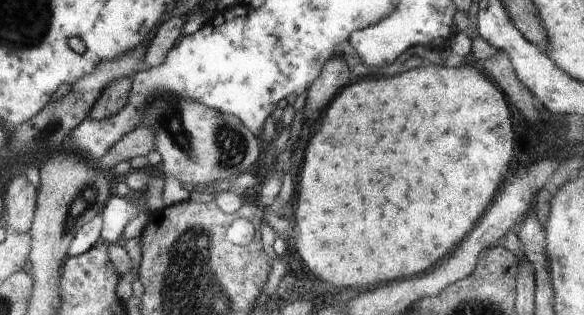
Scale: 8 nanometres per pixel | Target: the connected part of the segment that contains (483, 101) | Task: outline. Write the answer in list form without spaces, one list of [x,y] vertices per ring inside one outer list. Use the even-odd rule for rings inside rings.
[[[424,63],[416,70],[410,70],[400,76],[392,78],[376,78],[376,80],[362,80],[344,87],[334,100],[327,106],[326,114],[320,122],[318,134],[310,140],[306,148],[306,158],[300,172],[300,186],[298,186],[298,210],[296,210],[295,249],[307,265],[309,270],[322,281],[334,286],[379,286],[382,282],[392,283],[409,279],[410,276],[422,274],[432,268],[438,260],[444,260],[459,244],[466,240],[469,234],[482,220],[482,214],[487,211],[486,206],[498,186],[502,184],[508,162],[512,158],[512,130],[510,130],[510,116],[502,94],[486,80],[487,74],[482,74],[474,66],[447,68],[444,65]]]

